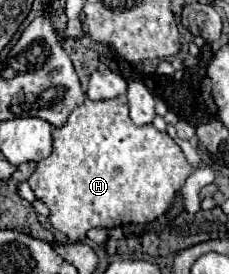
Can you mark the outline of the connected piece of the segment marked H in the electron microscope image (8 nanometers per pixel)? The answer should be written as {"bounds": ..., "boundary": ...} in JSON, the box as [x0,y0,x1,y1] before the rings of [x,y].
{"bounds":[29,97,195,241],"boundary":[[[115,97],[109,101],[85,99],[67,119],[63,127],[53,129],[53,153],[37,163],[37,169],[29,177],[29,185],[37,199],[41,199],[49,211],[49,223],[63,235],[79,241],[91,227],[117,227],[125,223],[149,223],[163,215],[177,191],[185,185],[195,167],[187,161],[181,147],[163,131],[153,125],[133,125],[129,119],[127,97]]]}

